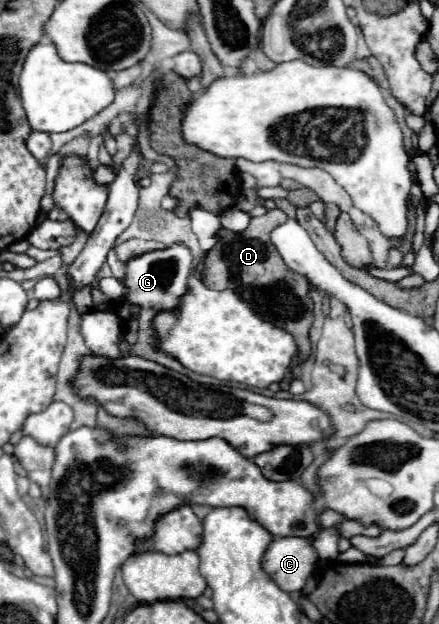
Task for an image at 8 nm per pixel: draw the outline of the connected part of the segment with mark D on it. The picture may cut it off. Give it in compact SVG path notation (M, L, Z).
M273 208L259 218L251 218L249 226L241 234L237 232L233 234L231 230L221 228L217 234L217 244L207 252L203 260L203 276L205 276L203 282L207 284L207 288L213 288L213 290L231 288L231 290L241 290L237 294L241 294L243 298L253 298L257 312L265 320L293 334L299 346L299 362L303 362L309 356L307 332L313 320L313 314L311 314L313 304L311 304L311 298L307 296L311 286L303 276L299 276L297 272L291 272L283 264L283 258L279 256L277 248L269 242L271 228L281 224L283 220L287 220L287 216L281 210Z

